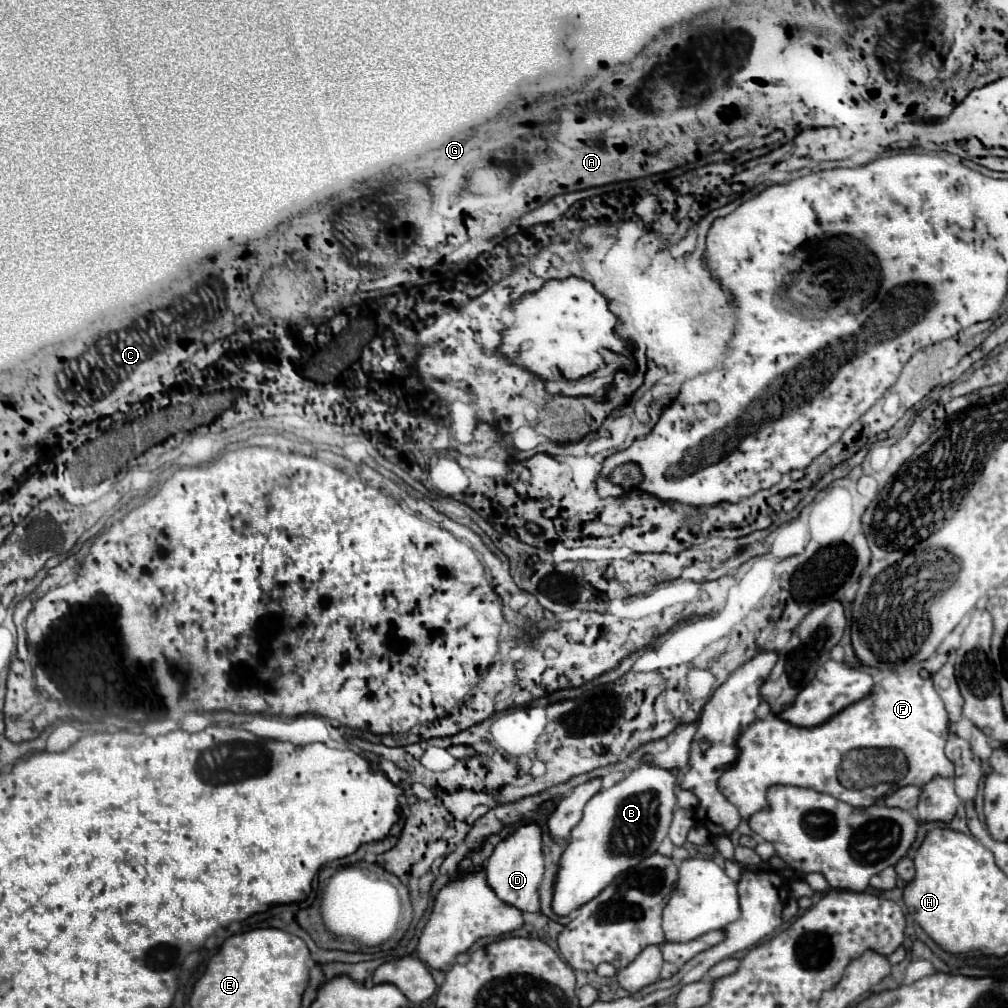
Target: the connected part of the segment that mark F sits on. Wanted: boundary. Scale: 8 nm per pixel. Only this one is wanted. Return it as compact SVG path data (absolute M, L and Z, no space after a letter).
M932 655L926 661L882 673L876 677L876 685L868 697L852 703L820 727L794 727L774 713L754 721L738 737L740 753L734 765L722 773L718 781L720 793L748 821L754 813L768 807L766 791L772 785L814 789L852 807L870 807L894 789L906 785L922 787L936 775L952 777L954 765L944 755L950 723L948 713L932 681L918 675L920 669L936 673L944 663L946 655Z

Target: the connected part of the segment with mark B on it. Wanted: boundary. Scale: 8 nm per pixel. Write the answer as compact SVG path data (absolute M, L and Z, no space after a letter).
M642 763L636 767L628 777L624 777L620 783L612 785L610 789L604 789L596 793L588 805L584 807L582 821L572 829L572 839L568 847L564 849L560 871L556 875L556 891L552 909L556 915L568 915L576 907L588 903L594 899L604 887L610 885L610 881L620 875L622 871L636 867L644 857L656 853L662 839L668 835L668 827L672 823L672 813L676 809L676 781L678 781L678 769L664 769L656 763Z

